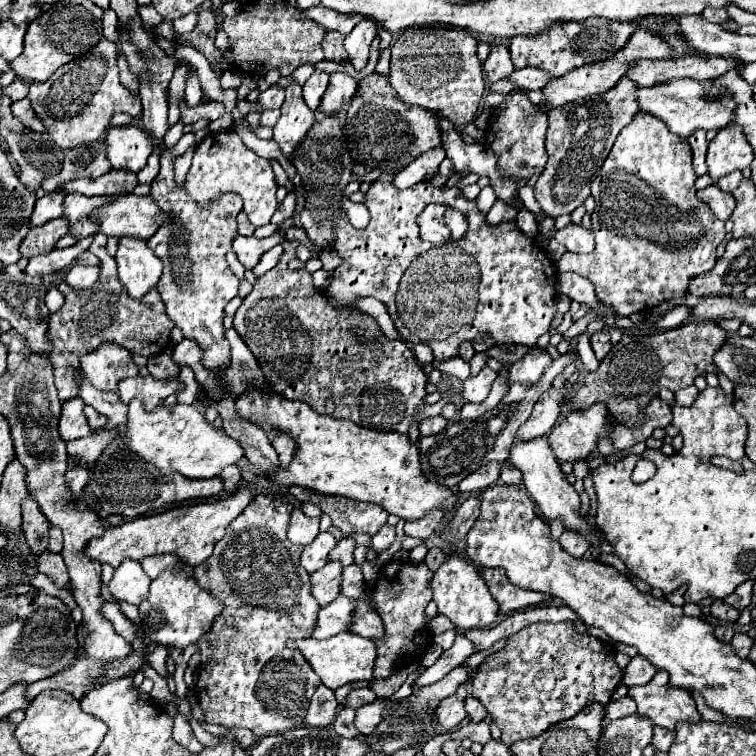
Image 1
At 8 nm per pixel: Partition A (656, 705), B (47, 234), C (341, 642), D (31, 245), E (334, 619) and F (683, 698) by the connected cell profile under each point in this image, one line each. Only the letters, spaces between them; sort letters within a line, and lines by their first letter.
A F
B D
C
E

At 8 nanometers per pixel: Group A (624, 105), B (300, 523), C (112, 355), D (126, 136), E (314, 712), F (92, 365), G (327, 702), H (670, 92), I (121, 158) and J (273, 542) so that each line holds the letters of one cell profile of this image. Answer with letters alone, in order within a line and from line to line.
A
B
C F
D I
E G
H
J

